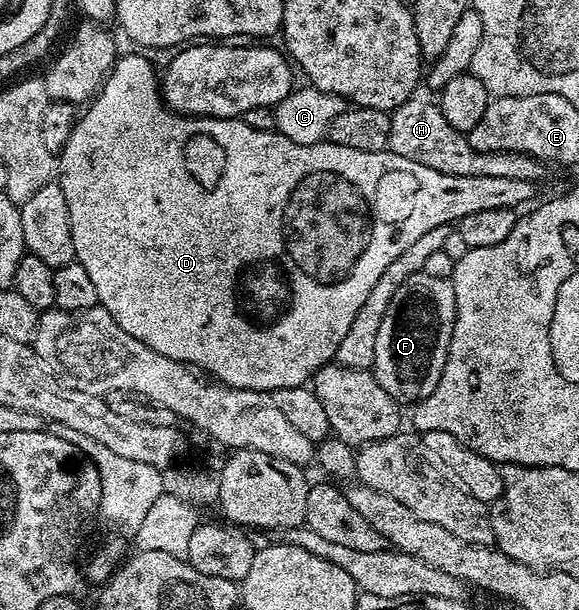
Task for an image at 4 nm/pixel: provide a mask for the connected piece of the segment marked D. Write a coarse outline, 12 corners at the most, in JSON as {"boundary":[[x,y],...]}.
{"boundary":[[121,55],[56,158],[138,342],[307,385],[384,268],[535,183],[176,114]]}

